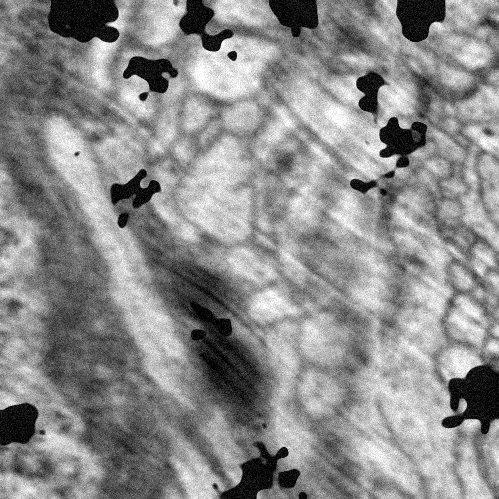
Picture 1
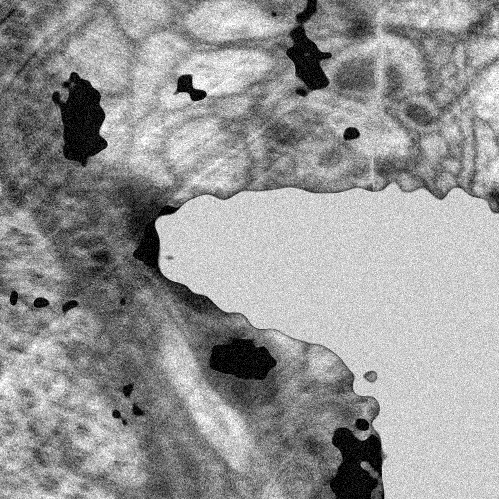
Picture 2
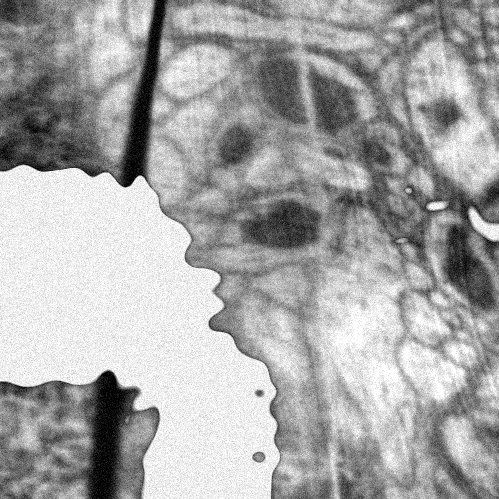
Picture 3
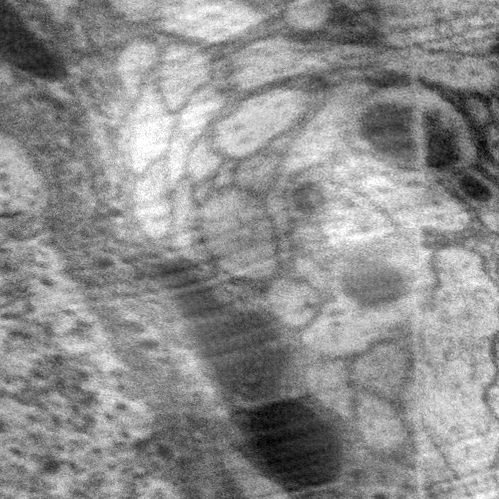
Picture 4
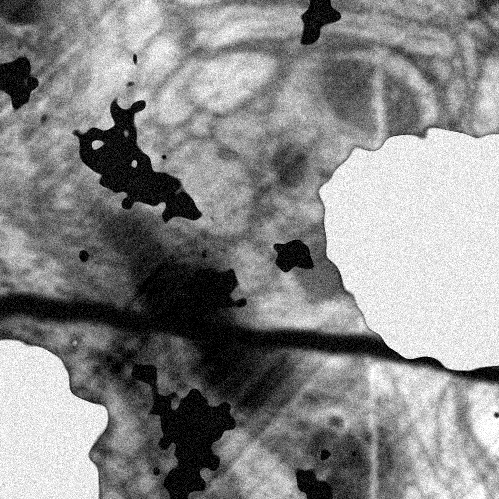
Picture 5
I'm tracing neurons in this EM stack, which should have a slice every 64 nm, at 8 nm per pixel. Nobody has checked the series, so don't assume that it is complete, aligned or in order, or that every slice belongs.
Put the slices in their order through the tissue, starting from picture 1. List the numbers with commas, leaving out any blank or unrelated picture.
1, 2, 4, 5, 3

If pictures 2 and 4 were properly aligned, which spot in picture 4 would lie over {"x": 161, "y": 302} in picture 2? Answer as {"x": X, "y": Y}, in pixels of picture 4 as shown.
{"x": 207, "y": 391}

